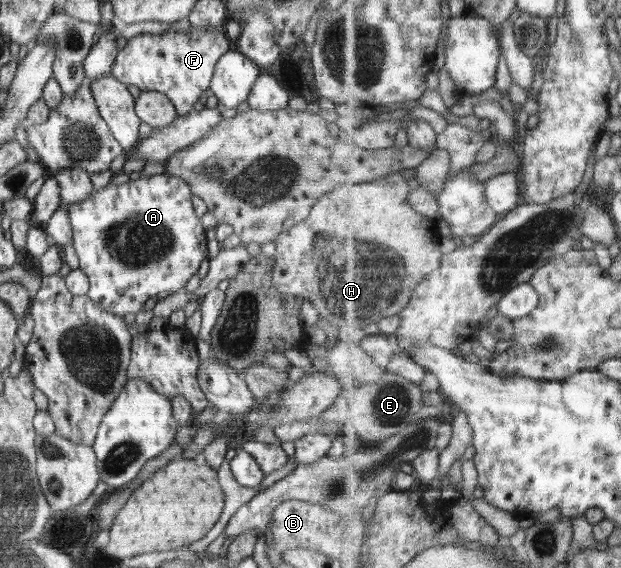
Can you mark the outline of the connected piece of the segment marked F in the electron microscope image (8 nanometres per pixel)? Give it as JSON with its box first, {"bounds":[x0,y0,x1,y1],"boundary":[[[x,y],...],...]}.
{"bounds":[109,27,231,115],"boundary":[[[193,27],[189,33],[177,33],[174,29],[161,34],[138,34],[131,37],[123,49],[119,50],[109,75],[117,78],[126,86],[136,85],[141,92],[159,92],[166,95],[175,106],[177,115],[188,114],[199,97],[210,87],[217,60],[231,47],[231,40],[226,37],[225,27]]]}

